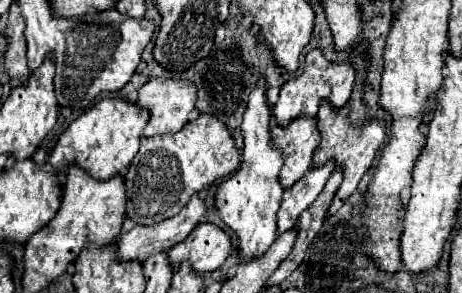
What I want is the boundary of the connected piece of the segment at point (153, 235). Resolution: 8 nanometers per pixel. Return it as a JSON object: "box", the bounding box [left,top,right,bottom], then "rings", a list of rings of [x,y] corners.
{"box":[117,194,207,260],"rings":[[[195,194],[187,208],[183,208],[171,220],[163,220],[163,224],[141,226],[137,224],[131,232],[125,232],[117,238],[119,246],[119,260],[147,260],[153,252],[169,250],[171,246],[183,242],[193,228],[205,218],[207,204],[205,200]]]}

